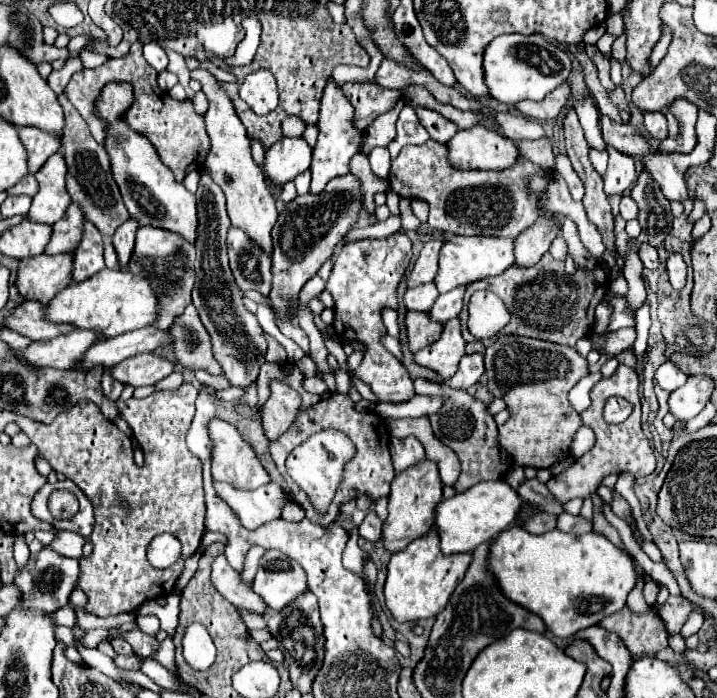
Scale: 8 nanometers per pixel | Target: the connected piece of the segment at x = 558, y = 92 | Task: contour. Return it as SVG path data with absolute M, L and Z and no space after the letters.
M564 83L564 85L556 87L550 95L546 95L546 99L542 99L542 101L520 101L520 103L516 103L516 109L522 115L532 117L532 119L554 119L568 105L570 97L572 97L570 83Z

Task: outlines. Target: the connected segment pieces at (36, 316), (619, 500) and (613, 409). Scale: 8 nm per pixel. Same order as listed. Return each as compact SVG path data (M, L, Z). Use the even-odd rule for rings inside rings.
M24 301L10 317L6 317L6 327L14 329L32 341L54 339L58 335L66 335L76 327L68 327L68 323L50 323L46 317L46 303L40 301Z
M618 493L614 495L614 501L612 501L612 511L614 511L618 517L622 517L622 519L630 519L630 515L632 515L630 505L628 505L628 503L626 503L626 499L624 499L624 497L620 497Z
M610 397L604 407L604 419L610 423L620 423L630 415L630 411L632 411L632 405L626 399Z

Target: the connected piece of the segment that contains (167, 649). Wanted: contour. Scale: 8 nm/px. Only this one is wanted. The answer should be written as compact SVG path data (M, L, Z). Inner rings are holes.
M166 637L162 643L160 643L160 651L154 655L154 659L164 665L172 675L178 673L178 667L176 667L176 661L174 661L174 643L172 643L172 637Z

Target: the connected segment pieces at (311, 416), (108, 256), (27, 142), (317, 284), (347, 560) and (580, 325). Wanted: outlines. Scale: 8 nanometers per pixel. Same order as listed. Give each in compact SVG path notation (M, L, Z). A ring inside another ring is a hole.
M264 363L260 367L260 375L258 375L258 401L256 407L261 409L270 395L270 381L272 379L284 379L292 389L298 391L300 399L302 399L302 405L300 405L300 413L296 417L296 421L292 423L292 427L276 441L270 443L270 453L272 453L272 459L276 461L276 467L278 471L284 475L288 487L292 489L292 493L296 493L296 483L292 481L292 477L288 475L286 471L286 457L292 453L294 447L298 447L300 443L304 443L310 435L318 433L318 431L324 431L324 429L340 429L344 431L356 445L356 451L358 455L354 457L354 463L350 463L350 467L346 467L344 471L344 479L342 483L338 485L338 491L330 503L330 511L332 515L338 513L340 505L344 501L350 501L350 499L356 499L360 495L368 495L370 499L378 501L380 497L388 497L390 493L390 481L394 479L394 465L392 465L392 457L390 457L390 449L388 449L388 431L386 431L386 425L382 421L380 415L376 415L374 411L366 411L366 413L360 413L354 409L354 401L344 397L344 395L334 395L334 393L324 393L324 395L312 395L312 393L306 393L302 389L302 373L298 369L294 369L290 375L284 377L284 373L280 371L280 365L272 365L272 363Z
M106 237L106 243L104 243L104 259L106 259L106 267L110 267L110 269L118 269L120 267L118 255L116 255L116 251L114 251L114 247L112 247L108 237Z
M18 127L18 135L28 151L30 173L36 173L46 159L60 149L60 137L54 133L44 133L38 127Z
M314 275L304 287L302 287L302 291L300 291L300 301L302 303L308 303L312 297L316 297L320 291L324 291L324 281L318 277L318 275Z
M354 526L354 529L350 532L349 540L343 552L342 561L346 569L358 573L362 577L366 585L366 592L370 596L370 588L368 586L366 575L364 575L364 561L370 559L370 557L359 547L358 539L358 527Z
M546 253L532 267L512 265L496 277L486 277L482 281L470 283L466 297L470 297L478 289L494 291L510 311L510 321L504 329L506 333L574 347L576 341L588 337L594 327L594 309L608 291L606 281L608 275L600 265L590 271L576 269L572 275L568 275L564 269L564 261L558 261L550 253Z

